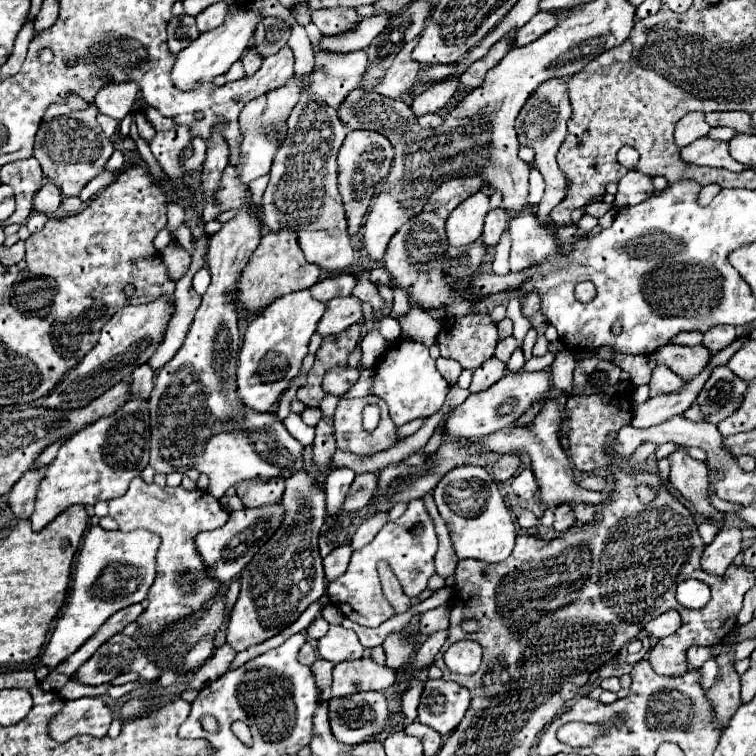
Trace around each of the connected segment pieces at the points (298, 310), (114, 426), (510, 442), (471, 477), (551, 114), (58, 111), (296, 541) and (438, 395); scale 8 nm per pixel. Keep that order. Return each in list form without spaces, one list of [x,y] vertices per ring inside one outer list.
[[[308,289],[288,293],[272,301],[244,333],[244,343],[238,353],[238,371],[236,371],[236,393],[244,407],[252,411],[270,411],[278,401],[282,391],[290,387],[292,377],[300,371],[302,359],[308,353],[308,343],[316,331],[316,323],[324,313],[324,303],[316,301]]]
[[[130,399],[110,417],[98,419],[96,423],[70,435],[58,449],[56,459],[46,467],[46,477],[40,483],[36,509],[30,517],[32,529],[48,525],[60,511],[74,503],[110,501],[124,495],[128,483],[138,477],[148,465],[150,447],[150,413],[144,399]]]
[[[546,399],[542,401],[540,413],[528,423],[528,425],[512,425],[512,427],[504,427],[504,431],[496,431],[492,435],[486,435],[484,439],[480,439],[480,447],[484,451],[492,451],[492,453],[510,453],[510,451],[524,451],[530,455],[532,459],[532,467],[534,467],[534,475],[536,481],[540,485],[540,499],[552,509],[560,503],[590,503],[590,505],[600,505],[608,499],[608,493],[594,493],[588,489],[580,489],[574,483],[574,473],[570,467],[570,459],[568,453],[564,451],[562,443],[560,443],[560,427],[562,427],[562,405],[556,399]]]
[[[464,465],[458,471],[450,471],[434,491],[434,501],[440,517],[450,529],[450,539],[458,559],[478,559],[486,563],[504,561],[514,547],[516,523],[498,491],[496,481],[484,467]]]
[[[550,79],[548,83],[542,83],[532,97],[528,99],[528,103],[522,107],[522,111],[516,117],[516,133],[518,133],[518,143],[532,147],[536,151],[536,165],[540,167],[540,173],[546,181],[546,189],[544,189],[544,197],[540,201],[540,205],[536,207],[536,217],[538,221],[548,221],[550,211],[560,203],[560,199],[564,199],[564,191],[566,191],[566,179],[564,173],[558,169],[556,163],[556,153],[566,137],[566,123],[570,119],[570,99],[566,93],[566,81],[564,79]]]
[[[78,97],[68,99],[66,103],[52,105],[44,119],[42,125],[36,133],[36,143],[34,143],[34,157],[40,161],[44,177],[60,187],[62,195],[78,195],[90,179],[100,175],[114,151],[112,141],[102,133],[102,129],[94,121],[84,121],[80,123],[80,105],[74,109],[74,101],[80,101]]]
[[[308,471],[296,473],[286,479],[282,507],[282,525],[240,573],[242,589],[230,613],[226,631],[226,641],[236,651],[244,651],[254,643],[262,643],[264,639],[284,631],[284,627],[294,623],[310,603],[326,593],[322,557],[318,551],[318,533],[326,519],[324,487],[312,479]]]
[[[404,339],[376,367],[376,381],[372,393],[382,397],[388,403],[392,421],[400,427],[418,417],[430,417],[440,411],[446,401],[450,385],[446,379],[436,371],[434,359],[428,355],[428,347],[410,339]]]

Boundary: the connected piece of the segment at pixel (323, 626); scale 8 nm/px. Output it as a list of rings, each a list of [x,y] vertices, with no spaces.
[[[318,617],[318,619],[314,619],[314,621],[312,621],[312,625],[308,627],[308,631],[306,631],[306,633],[308,633],[308,637],[310,637],[310,639],[320,639],[320,637],[324,637],[324,635],[326,635],[328,627],[330,627],[330,625],[328,625],[328,621],[326,621],[324,617]]]

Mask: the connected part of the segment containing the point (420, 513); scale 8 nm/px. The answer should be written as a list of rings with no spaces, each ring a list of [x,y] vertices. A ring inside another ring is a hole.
[[[414,499],[408,503],[406,513],[396,519],[388,521],[380,533],[364,545],[360,551],[352,553],[350,565],[344,575],[328,583],[328,595],[332,603],[354,623],[364,625],[364,627],[378,627],[382,621],[392,617],[392,613],[378,613],[378,563],[388,563],[394,575],[400,579],[400,585],[408,597],[418,597],[424,589],[428,579],[434,575],[434,555],[438,547],[438,535],[434,521],[424,505],[422,499]]]

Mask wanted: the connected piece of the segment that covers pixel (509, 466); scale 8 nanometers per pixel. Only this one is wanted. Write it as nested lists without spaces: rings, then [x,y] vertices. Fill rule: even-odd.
[[[504,455],[504,457],[500,457],[493,466],[495,480],[503,482],[514,477],[519,465],[520,461],[518,461],[516,455]]]

